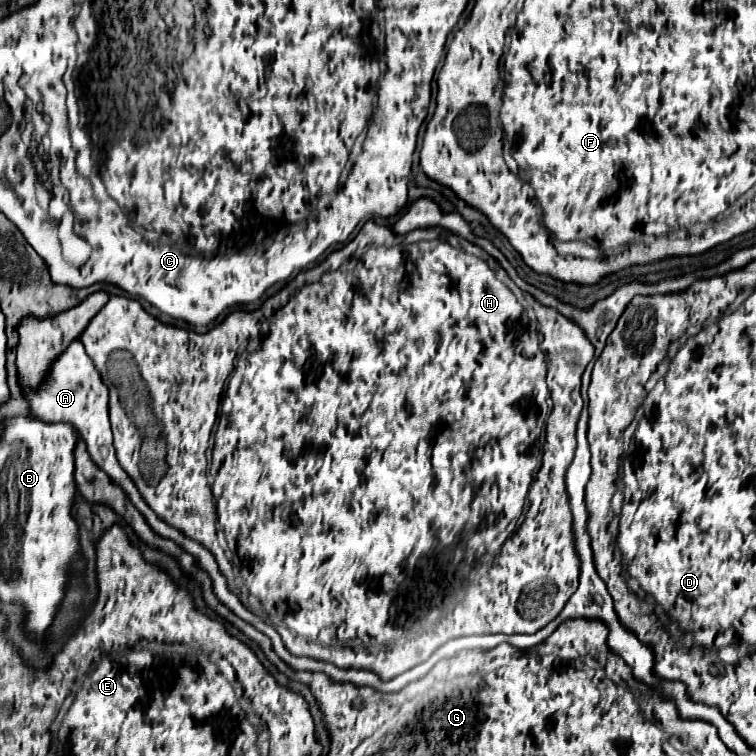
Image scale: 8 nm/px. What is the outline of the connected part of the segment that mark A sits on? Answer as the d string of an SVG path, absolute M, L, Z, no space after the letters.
M81 341L71 343L67 351L59 355L59 359L55 359L47 379L41 383L41 387L35 393L27 391L25 387L21 389L23 389L23 395L27 395L27 401L31 403L31 413L37 419L47 421L47 423L59 423L59 421L71 423L77 431L81 431L81 437L87 443L91 459L103 471L107 471L111 479L123 485L123 469L119 467L119 461L115 459L113 435L111 435L111 423L109 423L109 407L107 407L109 389L101 381L101 375L95 369L89 355L85 353L85 347L81 345Z

